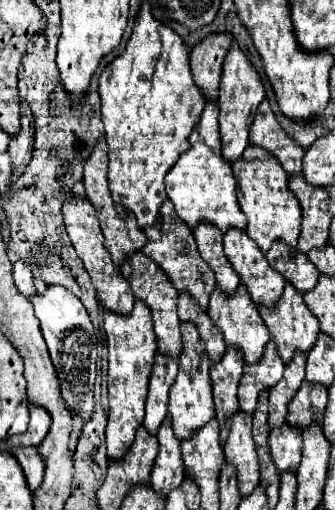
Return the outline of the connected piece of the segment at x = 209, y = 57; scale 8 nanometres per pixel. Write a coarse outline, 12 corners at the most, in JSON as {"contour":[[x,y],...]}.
{"contour":[[206,35],[190,51],[192,77],[218,99],[230,35]]}

